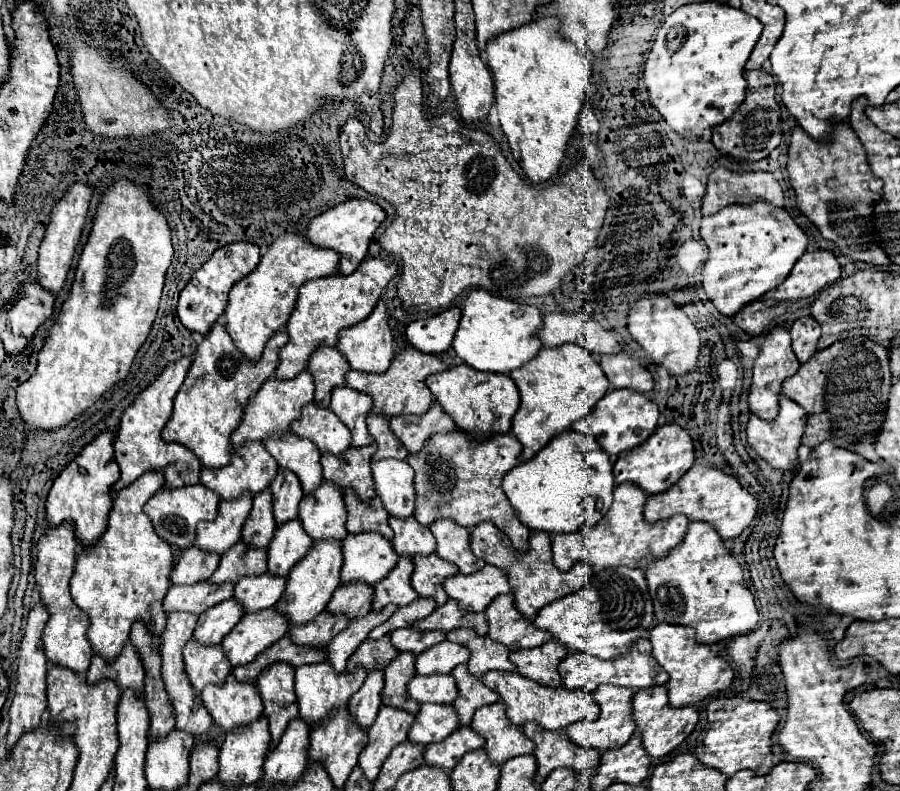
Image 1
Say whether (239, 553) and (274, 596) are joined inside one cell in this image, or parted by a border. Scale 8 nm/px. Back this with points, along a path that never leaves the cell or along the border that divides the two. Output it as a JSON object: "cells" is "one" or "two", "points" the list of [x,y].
{"cells":"two","points":[[235,585],[244,576],[262,575],[264,572],[268,571]]}

